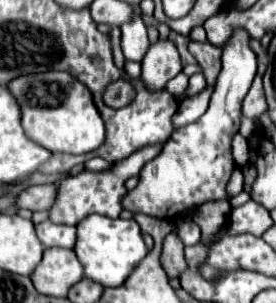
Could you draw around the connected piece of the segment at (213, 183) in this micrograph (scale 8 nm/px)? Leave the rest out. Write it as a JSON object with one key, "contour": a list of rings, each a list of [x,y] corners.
{"contour":[[[237,27],[233,31],[233,35],[229,37],[229,41],[225,41],[225,45],[223,45],[223,69],[219,73],[215,91],[211,95],[209,109],[195,123],[175,129],[173,137],[169,137],[169,141],[163,145],[161,153],[155,159],[147,161],[143,165],[143,169],[139,173],[139,185],[133,191],[127,191],[127,195],[123,197],[123,209],[129,209],[133,213],[145,213],[145,215],[161,217],[161,219],[175,219],[175,215],[187,211],[189,207],[201,205],[205,201],[227,199],[225,185],[227,185],[227,181],[229,181],[229,177],[235,169],[235,163],[233,163],[233,157],[231,157],[231,137],[239,129],[241,101],[243,101],[245,93],[249,91],[249,85],[253,83],[253,77],[257,73],[257,55],[253,53],[249,41],[251,41],[251,35],[243,27]]]}

